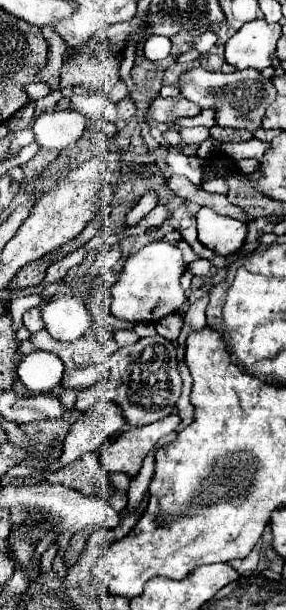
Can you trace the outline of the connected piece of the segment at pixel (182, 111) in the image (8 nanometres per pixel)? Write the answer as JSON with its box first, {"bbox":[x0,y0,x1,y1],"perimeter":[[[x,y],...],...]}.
{"bbox":[150,94,200,124],"perimeter":[[[182,94],[174,98],[158,96],[150,108],[150,116],[164,124],[174,124],[184,116],[198,116],[198,114],[200,114],[200,108],[196,104],[190,104]]]}

